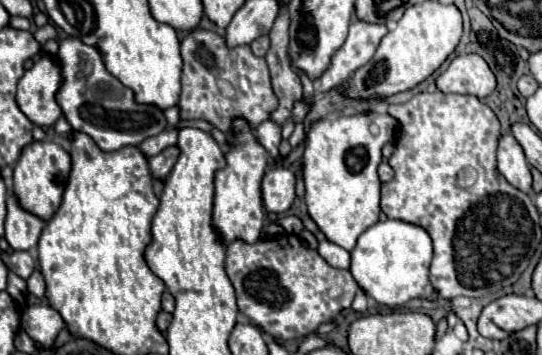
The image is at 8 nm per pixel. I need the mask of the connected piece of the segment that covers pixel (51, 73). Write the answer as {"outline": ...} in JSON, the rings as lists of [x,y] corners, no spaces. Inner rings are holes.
{"outline":[[[41,57],[17,83],[19,109],[39,127],[51,127],[61,117],[55,103],[55,91],[61,85],[59,63],[53,57]]]}

